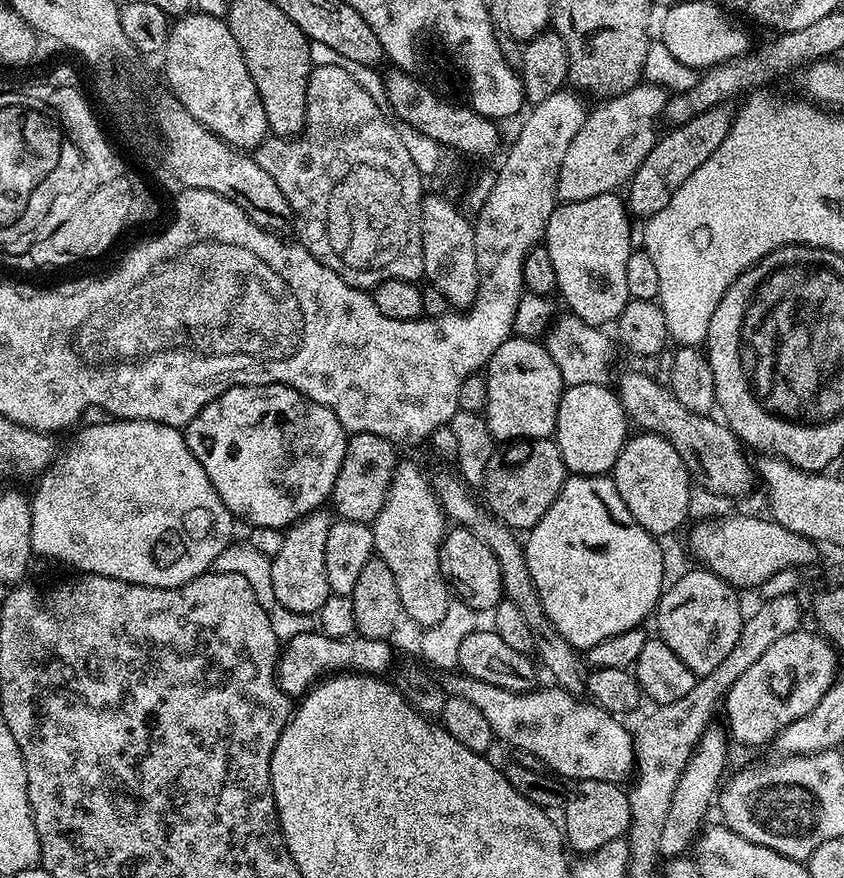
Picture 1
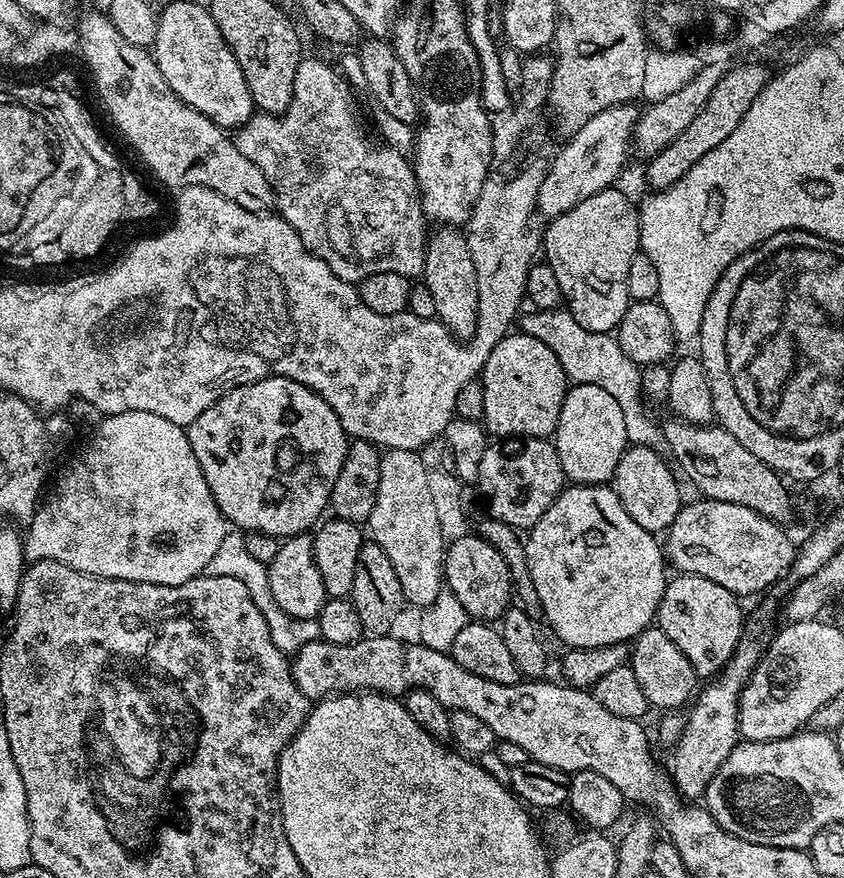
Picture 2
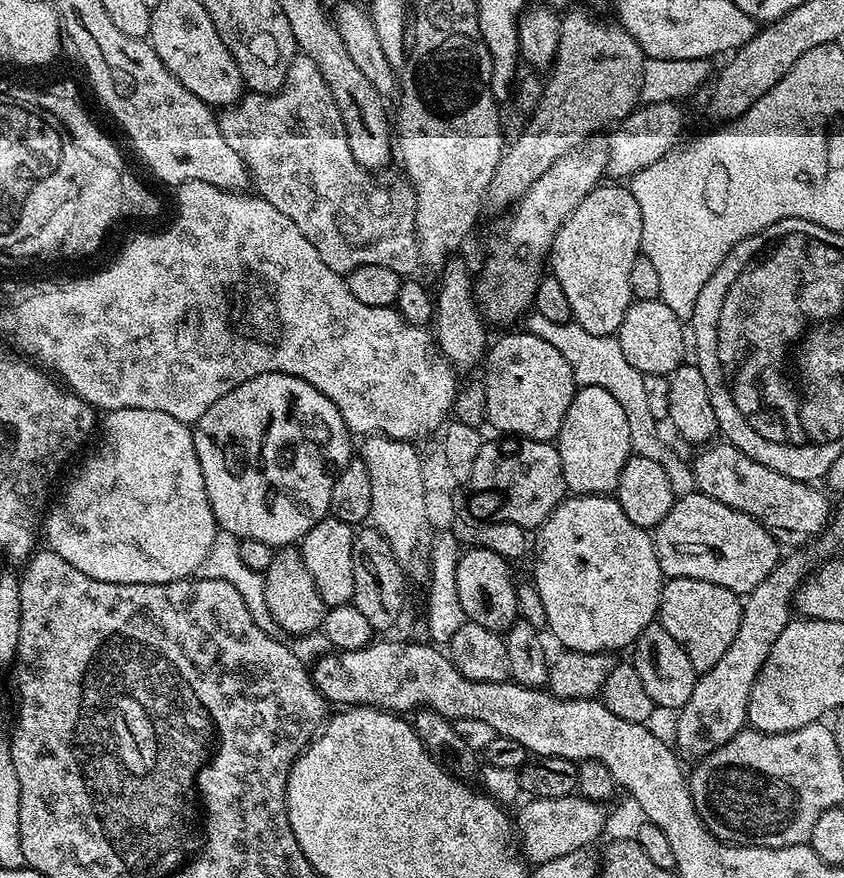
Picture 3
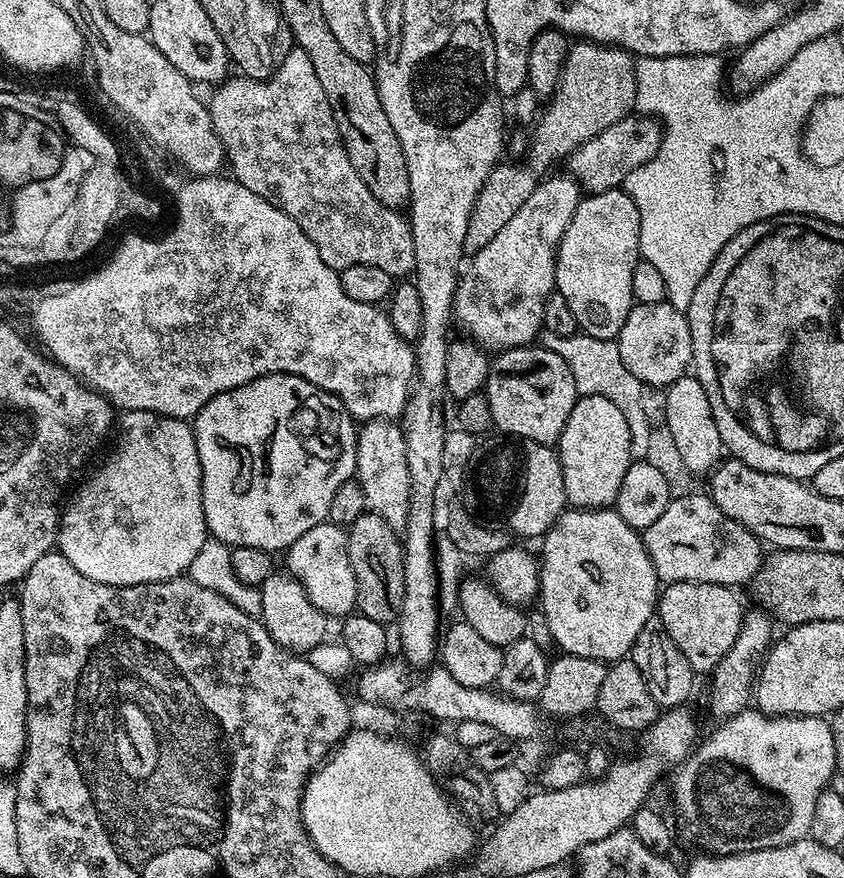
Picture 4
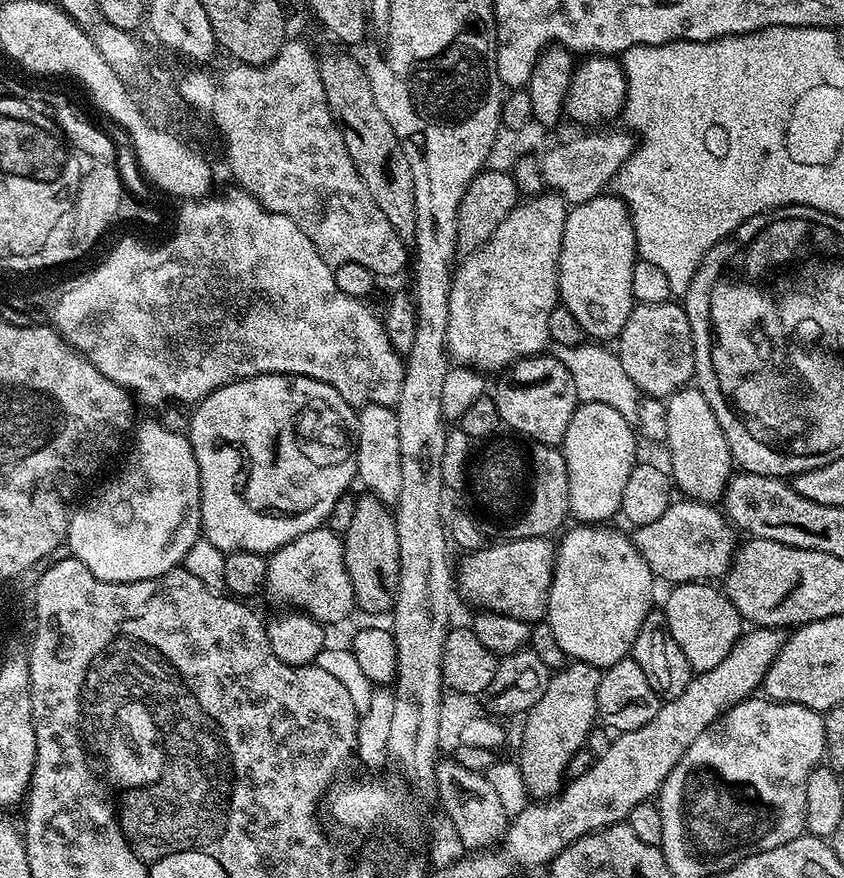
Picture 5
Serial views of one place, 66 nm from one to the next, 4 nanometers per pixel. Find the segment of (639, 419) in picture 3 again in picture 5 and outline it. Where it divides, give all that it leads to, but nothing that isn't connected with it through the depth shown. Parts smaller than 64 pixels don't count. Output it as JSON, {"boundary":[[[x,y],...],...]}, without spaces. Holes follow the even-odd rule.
{"boundary":[[[550,342],[548,354],[570,371],[573,379],[574,390],[579,403],[602,402],[603,405],[611,406],[622,415],[628,423],[634,424],[637,420],[637,406],[640,401],[640,393],[634,382],[627,377],[626,370],[622,367],[619,355],[602,344],[585,342],[582,344],[564,344]]]}

